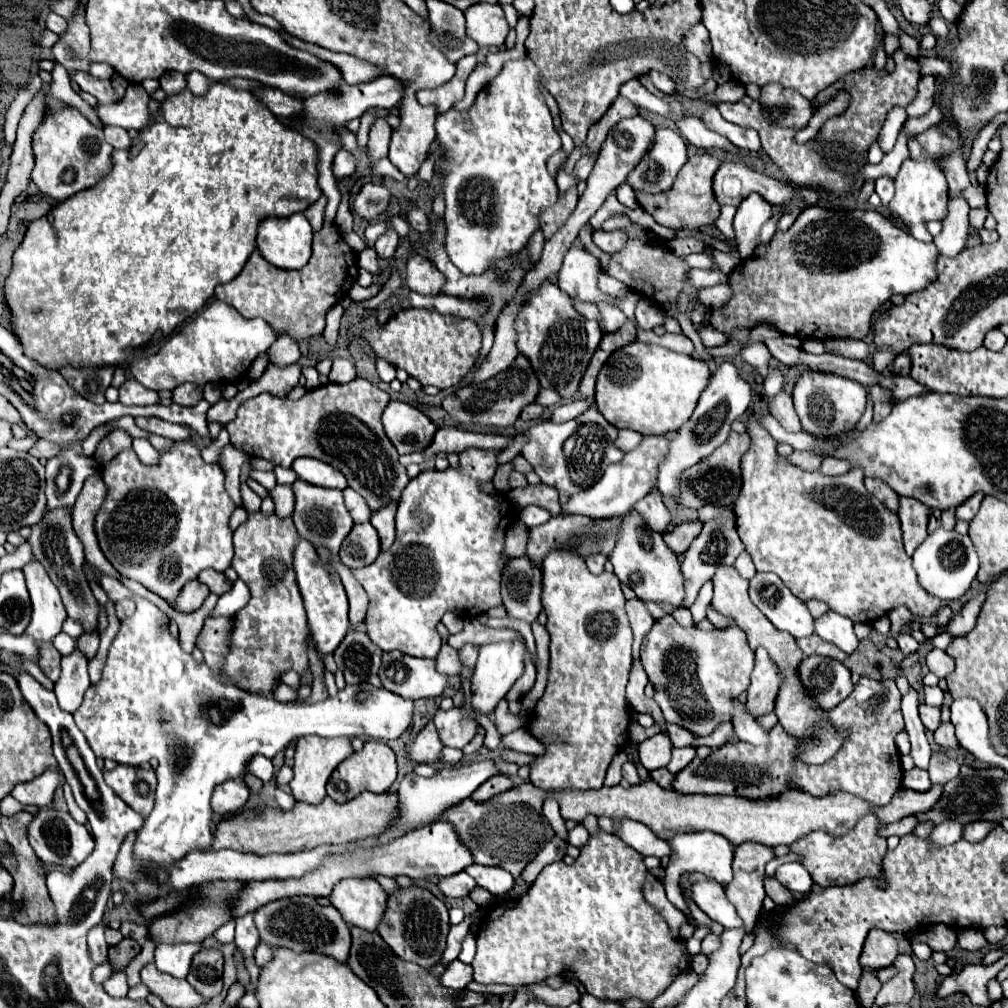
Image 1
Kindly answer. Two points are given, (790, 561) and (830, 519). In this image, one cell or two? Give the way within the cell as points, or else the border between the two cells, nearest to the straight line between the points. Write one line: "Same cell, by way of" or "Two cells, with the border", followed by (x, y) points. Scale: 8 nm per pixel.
Same cell, by way of (817, 515)

